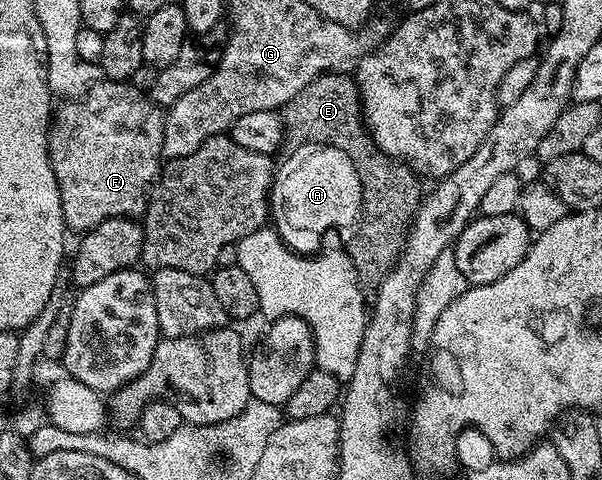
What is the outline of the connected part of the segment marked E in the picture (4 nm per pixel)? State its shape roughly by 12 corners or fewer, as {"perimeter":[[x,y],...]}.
{"perimeter":[[327,72],[284,107],[290,148],[342,142],[366,182],[351,260],[376,288],[398,265],[424,189],[375,144],[358,84]]}

